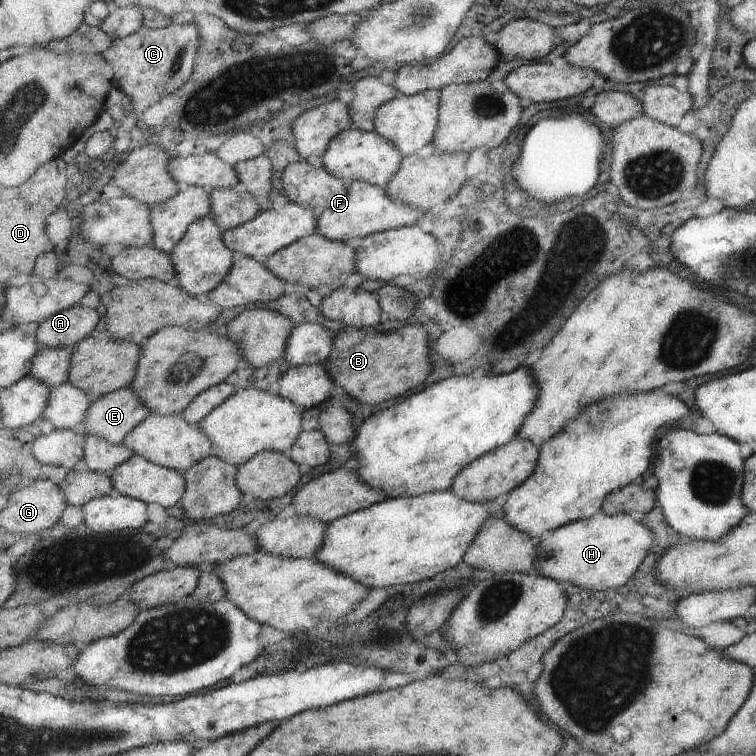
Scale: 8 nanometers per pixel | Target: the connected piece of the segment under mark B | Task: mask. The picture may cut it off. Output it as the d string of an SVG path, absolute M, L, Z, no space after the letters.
M413 324L411 326L405 325L397 330L388 332L375 332L373 330L355 328L343 329L338 334L335 334L333 350L329 360L326 360L323 365L336 382L339 390L344 390L349 396L366 405L382 408L387 404L404 399L411 390L421 386L427 380L427 376L431 374L433 367L430 362L432 344L429 345L427 338L429 338L429 334L427 334L427 330L422 324L419 324L419 326L417 324L415 326Z

